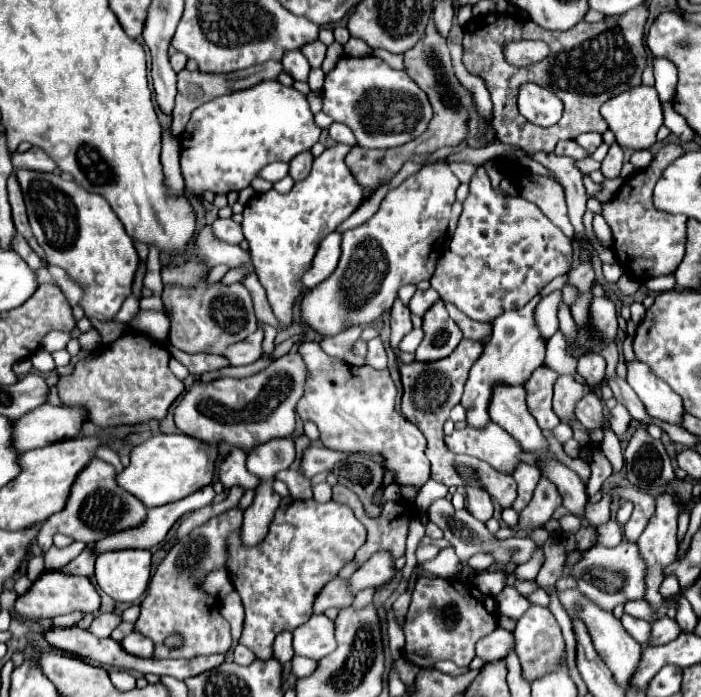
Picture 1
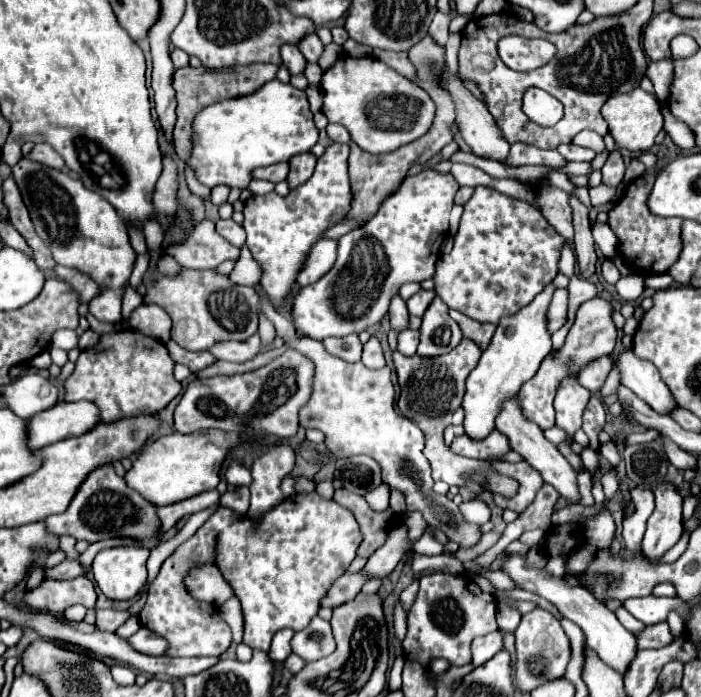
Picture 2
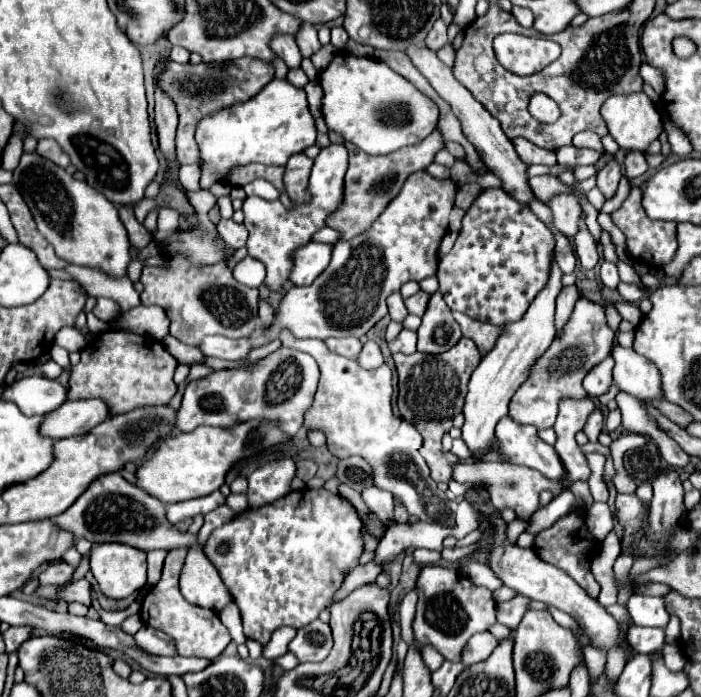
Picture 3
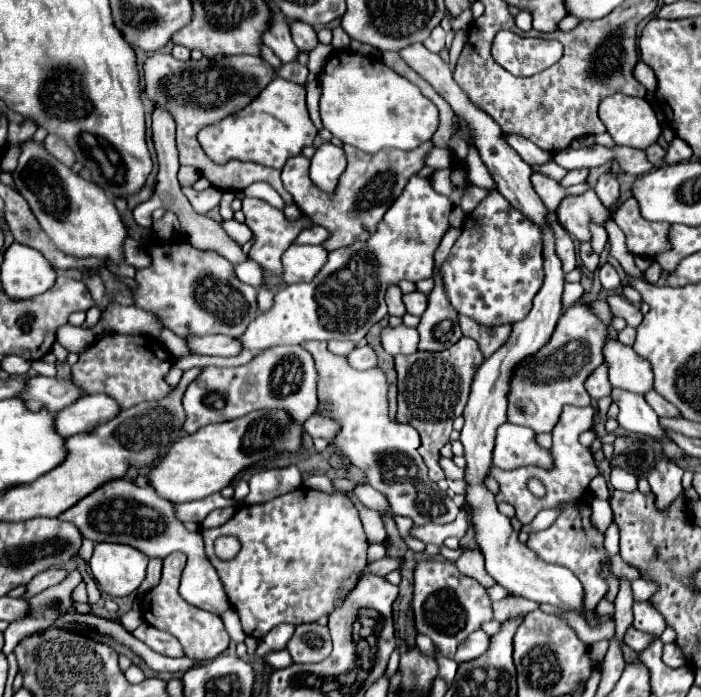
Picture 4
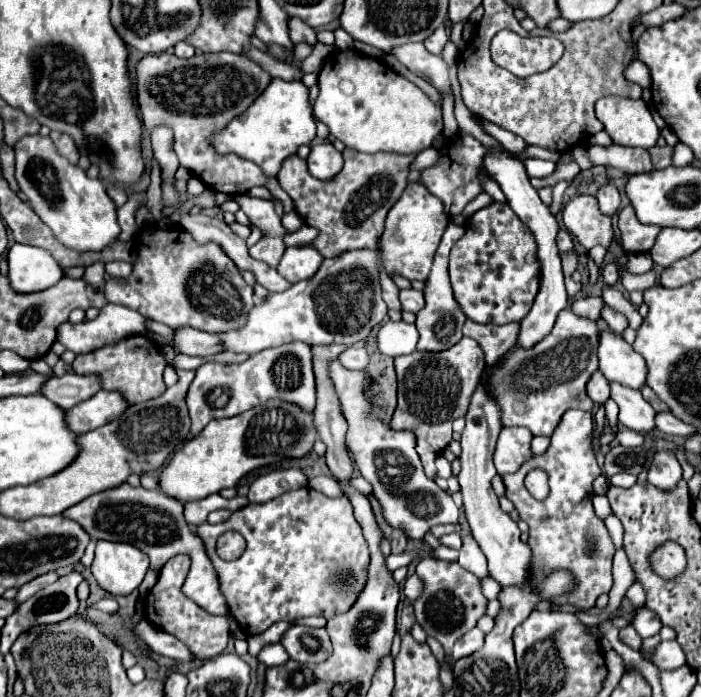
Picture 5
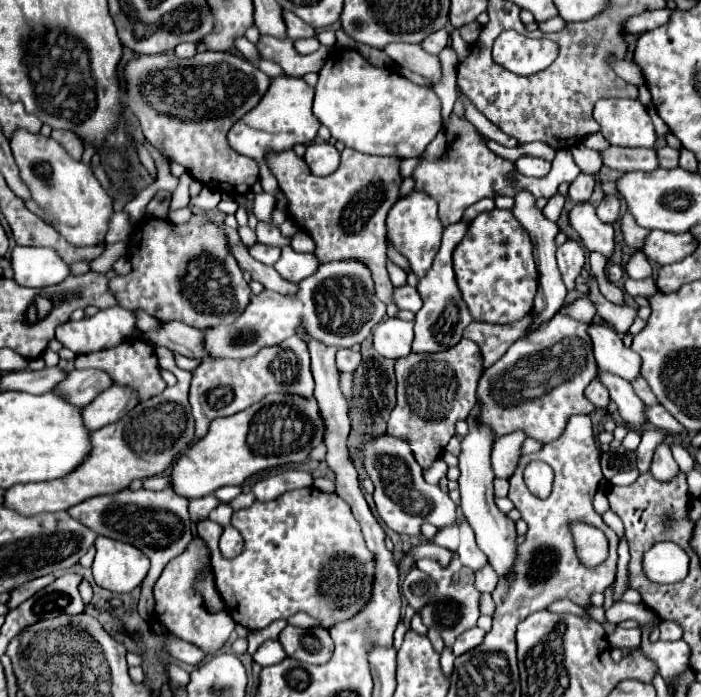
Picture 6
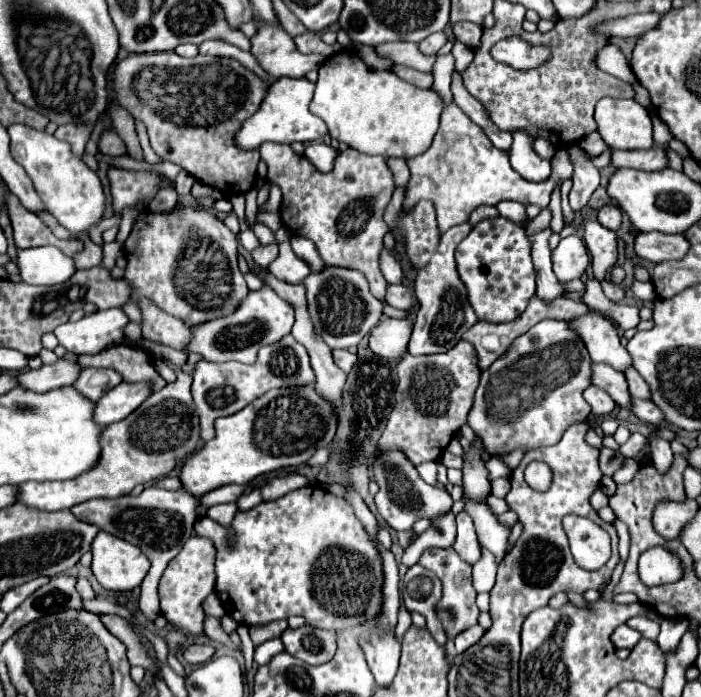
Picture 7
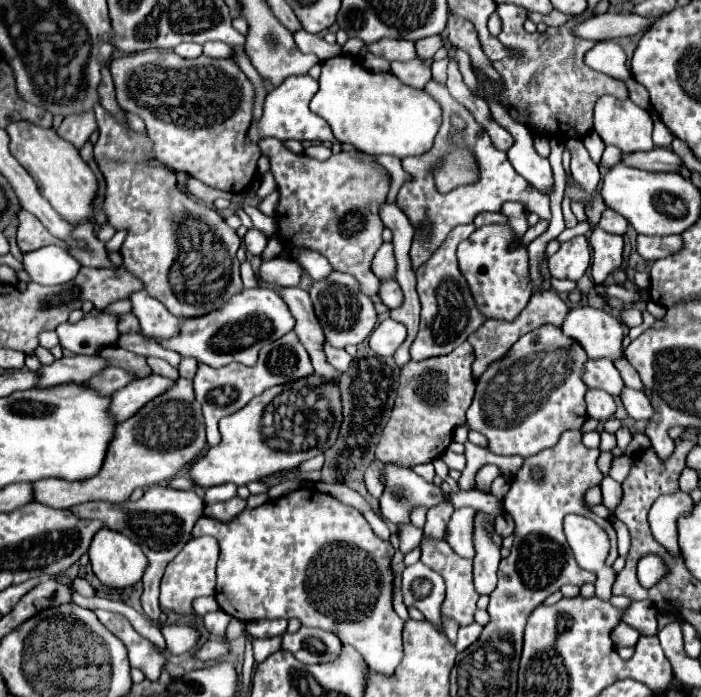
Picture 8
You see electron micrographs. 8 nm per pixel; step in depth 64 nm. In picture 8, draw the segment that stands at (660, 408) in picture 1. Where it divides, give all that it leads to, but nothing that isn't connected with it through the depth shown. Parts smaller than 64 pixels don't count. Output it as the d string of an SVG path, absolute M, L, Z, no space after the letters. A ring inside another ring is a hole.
M574 306L568 310L560 328L586 350L588 358L622 358L624 326L606 310Z

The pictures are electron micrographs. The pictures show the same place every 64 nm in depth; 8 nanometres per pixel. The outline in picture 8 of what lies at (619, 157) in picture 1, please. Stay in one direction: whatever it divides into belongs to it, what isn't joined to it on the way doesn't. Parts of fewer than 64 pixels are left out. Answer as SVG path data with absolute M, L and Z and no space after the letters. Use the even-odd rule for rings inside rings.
M604 210L598 226L600 226L602 230L610 232L610 234L624 236L624 234L626 234L626 228L628 228L628 222L624 222L624 218L620 218L620 214L616 214L614 210Z

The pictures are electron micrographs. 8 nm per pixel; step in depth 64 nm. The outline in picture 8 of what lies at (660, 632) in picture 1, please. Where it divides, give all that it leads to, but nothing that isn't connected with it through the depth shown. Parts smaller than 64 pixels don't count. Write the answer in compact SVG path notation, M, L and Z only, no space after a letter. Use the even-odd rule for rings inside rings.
M620 622L620 624L612 630L610 638L612 638L612 642L614 642L616 648L622 648L622 646L636 646L640 634L638 634L638 630L634 630L632 626Z

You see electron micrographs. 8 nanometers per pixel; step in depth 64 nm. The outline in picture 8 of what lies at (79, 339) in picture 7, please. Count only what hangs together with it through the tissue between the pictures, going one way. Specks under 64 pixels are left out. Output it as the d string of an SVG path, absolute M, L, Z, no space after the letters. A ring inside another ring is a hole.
M98 314L98 316L84 316L76 324L64 322L56 328L60 346L74 352L74 354L98 354L106 346L114 346L118 342L118 318L114 314Z

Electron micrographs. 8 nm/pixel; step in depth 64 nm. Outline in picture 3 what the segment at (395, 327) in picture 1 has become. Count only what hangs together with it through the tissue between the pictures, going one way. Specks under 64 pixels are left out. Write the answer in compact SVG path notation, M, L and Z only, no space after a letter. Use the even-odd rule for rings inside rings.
M394 292L394 294L388 296L388 314L390 314L390 318L396 320L396 322L402 322L402 320L408 316L400 292Z

